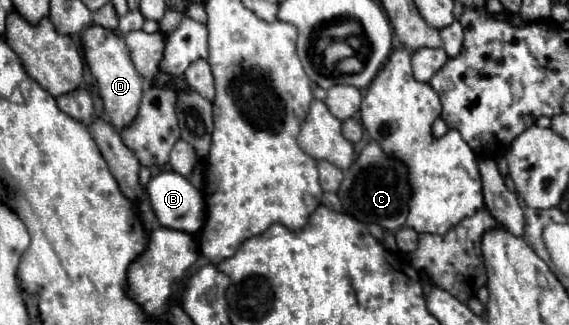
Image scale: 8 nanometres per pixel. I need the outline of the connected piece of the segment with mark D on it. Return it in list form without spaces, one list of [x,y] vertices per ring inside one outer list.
[[[92,24],[82,32],[82,46],[84,46],[84,56],[88,62],[88,68],[98,82],[98,90],[100,90],[100,98],[104,100],[106,116],[110,118],[114,128],[118,128],[118,130],[126,128],[138,112],[144,80],[136,72],[136,68],[130,64],[130,54],[124,44],[124,38],[118,36],[114,30],[106,30],[98,24]]]

